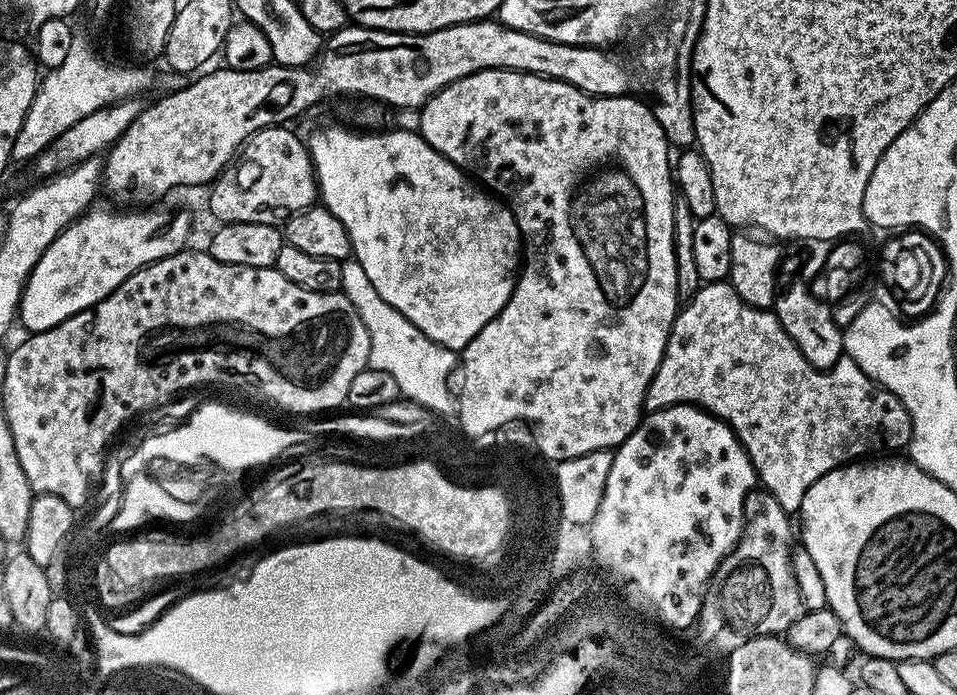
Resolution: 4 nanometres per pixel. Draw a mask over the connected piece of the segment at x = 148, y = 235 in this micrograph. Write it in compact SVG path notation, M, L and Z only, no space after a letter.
M96 206L62 230L28 275L18 309L25 333L45 332L82 310L93 308L139 268L181 251L192 228L187 214L156 207L160 206L111 212Z

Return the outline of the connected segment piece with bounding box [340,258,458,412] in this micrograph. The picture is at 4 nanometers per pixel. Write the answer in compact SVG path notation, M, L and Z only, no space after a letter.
M349 258L340 265L342 270L342 282L340 287L344 297L358 310L366 330L370 334L370 354L368 355L368 367L376 370L386 370L394 374L398 381L401 397L409 396L412 400L417 400L424 408L433 408L436 412L453 411L454 392L448 389L448 375L452 372L452 367L457 367L458 356L453 349L444 348L436 344L418 330L410 321L398 310L390 306L370 286L370 278L362 270L362 266L355 258Z

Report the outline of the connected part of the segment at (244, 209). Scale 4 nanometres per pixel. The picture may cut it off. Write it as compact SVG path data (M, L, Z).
M277 126L274 128L263 128L244 143L242 151L239 153L238 159L229 164L219 176L216 177L211 185L212 193L208 196L208 208L217 216L217 221L220 224L233 224L234 222L258 222L259 224L274 224L277 226L283 225L284 221L289 220L294 214L298 214L302 210L313 207L318 200L318 185L316 182L316 170L312 166L312 156L308 152L307 143L303 139L299 140L294 133L291 132L291 127Z

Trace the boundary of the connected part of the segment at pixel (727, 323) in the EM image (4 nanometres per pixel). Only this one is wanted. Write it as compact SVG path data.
M719 280L713 284L701 283L700 289L693 296L687 297L685 304L688 305L685 308L683 305L676 313L676 320L672 324L666 342L666 350L662 354L662 362L646 390L645 409L671 408L674 404L695 404L697 408L703 408L704 411L723 420L724 423L731 426L733 434L746 450L756 471L755 477L762 485L763 491L778 498L778 506L782 506L782 510L786 510L790 514L799 513L802 498L806 498L806 490L810 490L810 486L814 486L814 482L818 482L818 478L822 478L822 474L867 457L869 455L867 452L871 448L889 448L892 451L889 453L892 454L899 453L896 452L899 448L900 451L907 449L908 443L912 441L912 423L906 406L902 406L902 402L893 392L886 390L875 380L871 380L853 360L842 358L832 368L825 369L810 366L810 362L806 362L806 358L802 358L802 350L798 350L798 346L794 346L790 334L786 334L786 330L782 330L782 322L778 322L775 311L750 306L741 298L738 290L734 290L734 286L730 282Z

